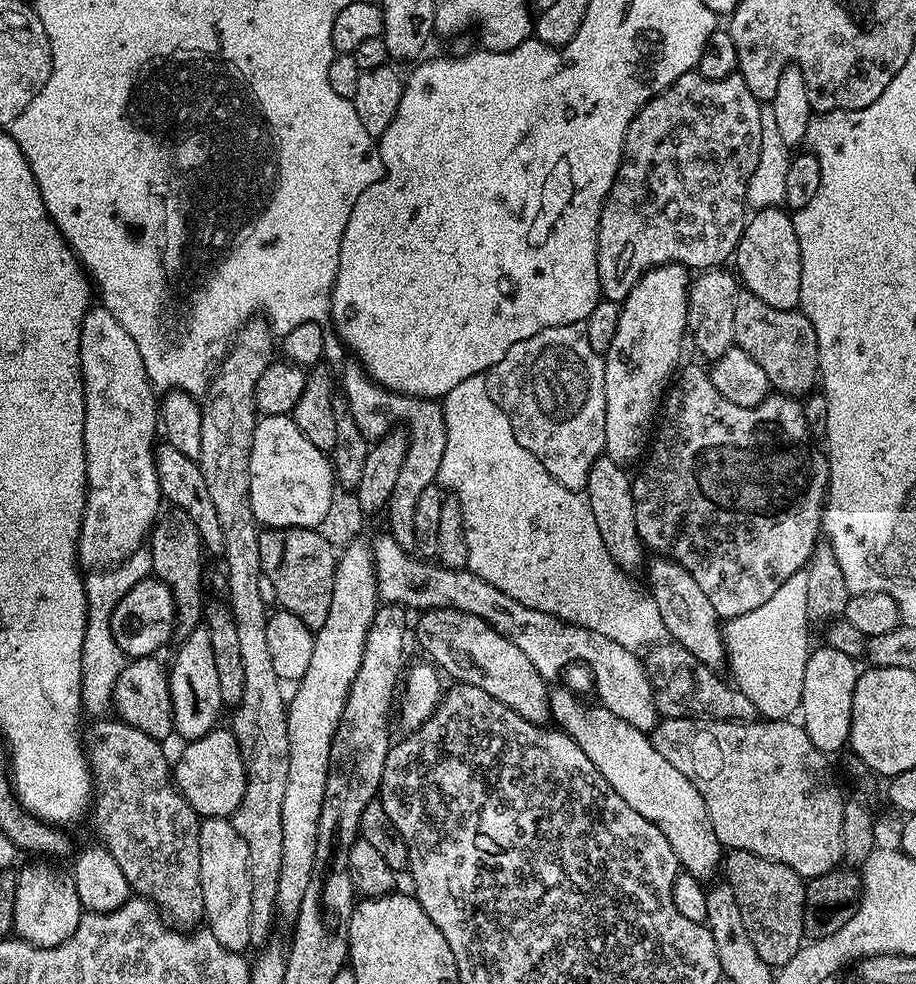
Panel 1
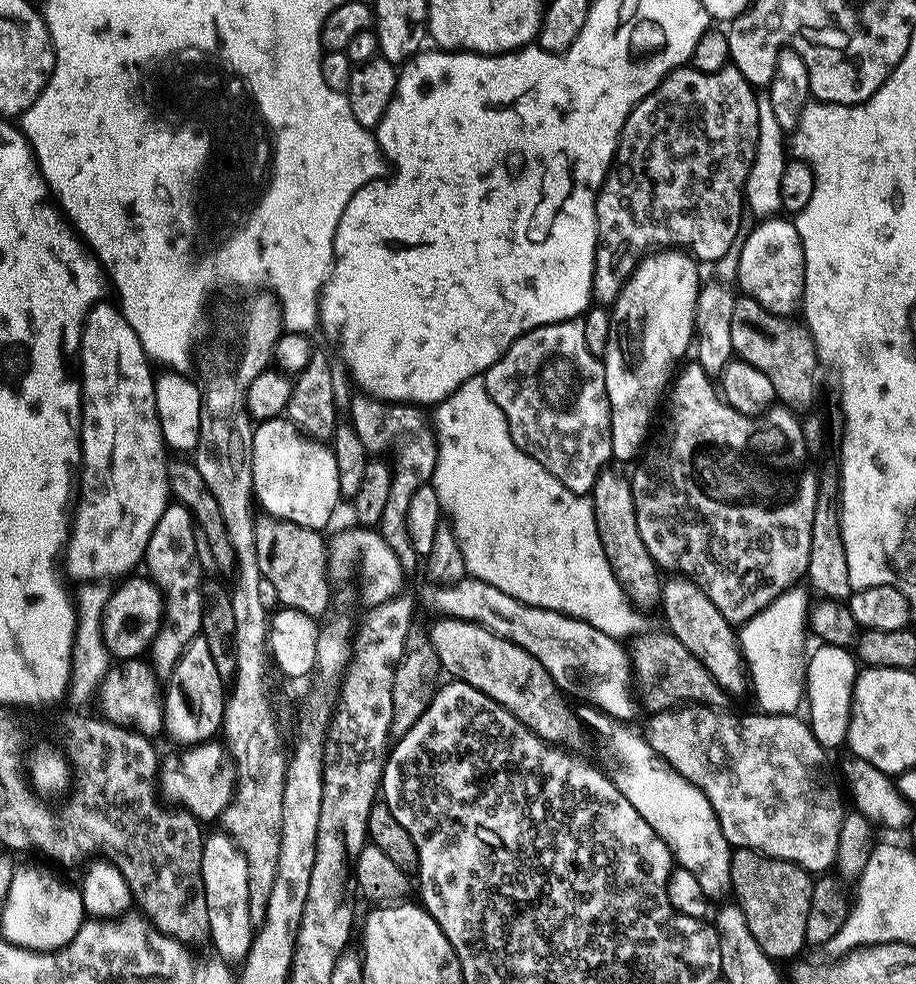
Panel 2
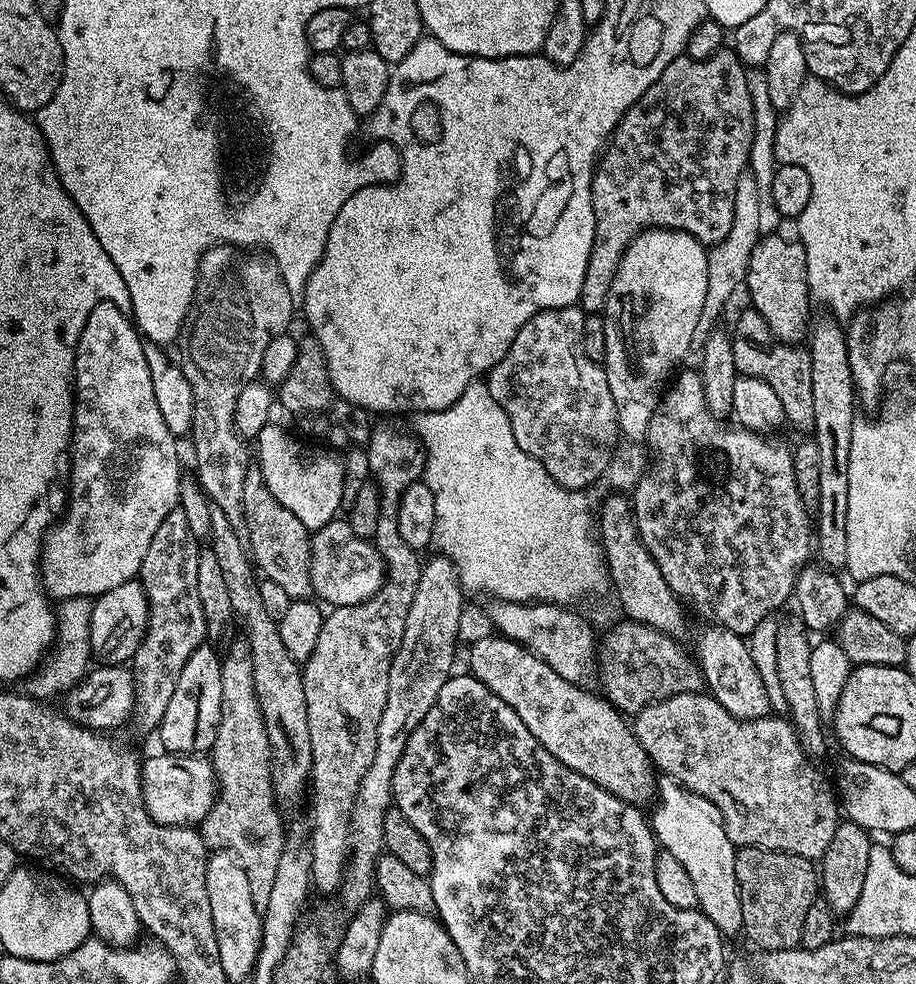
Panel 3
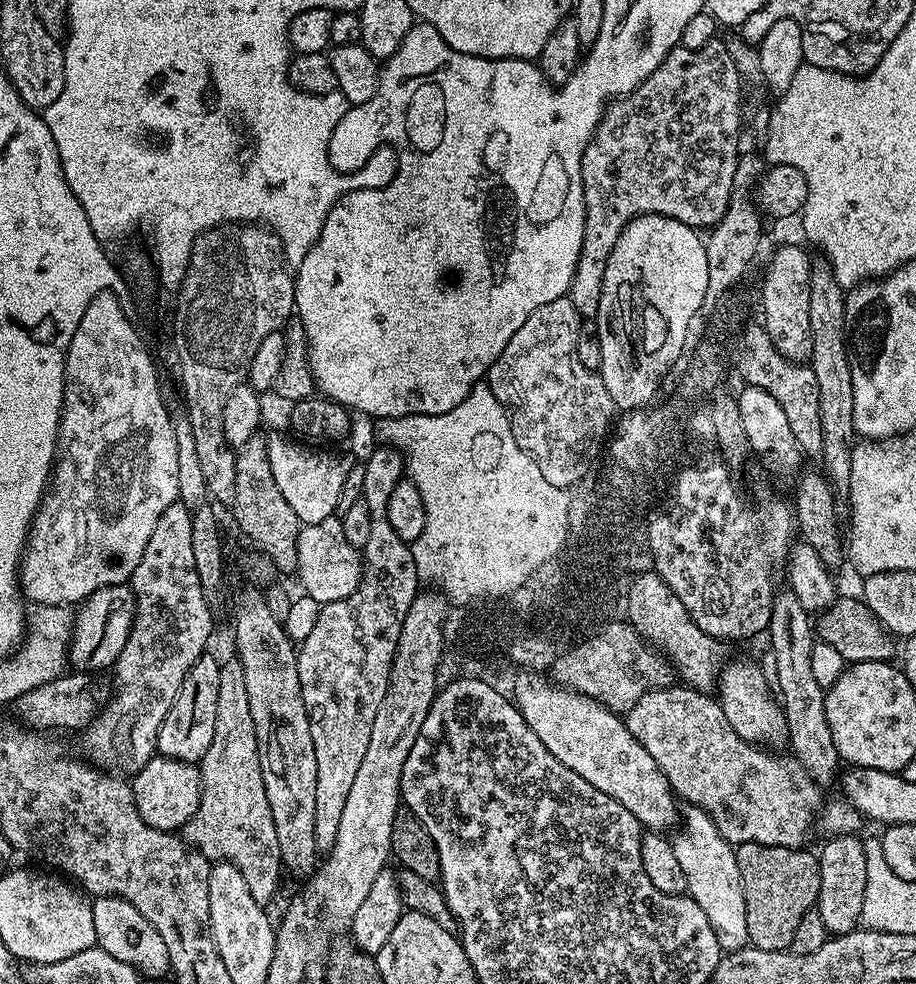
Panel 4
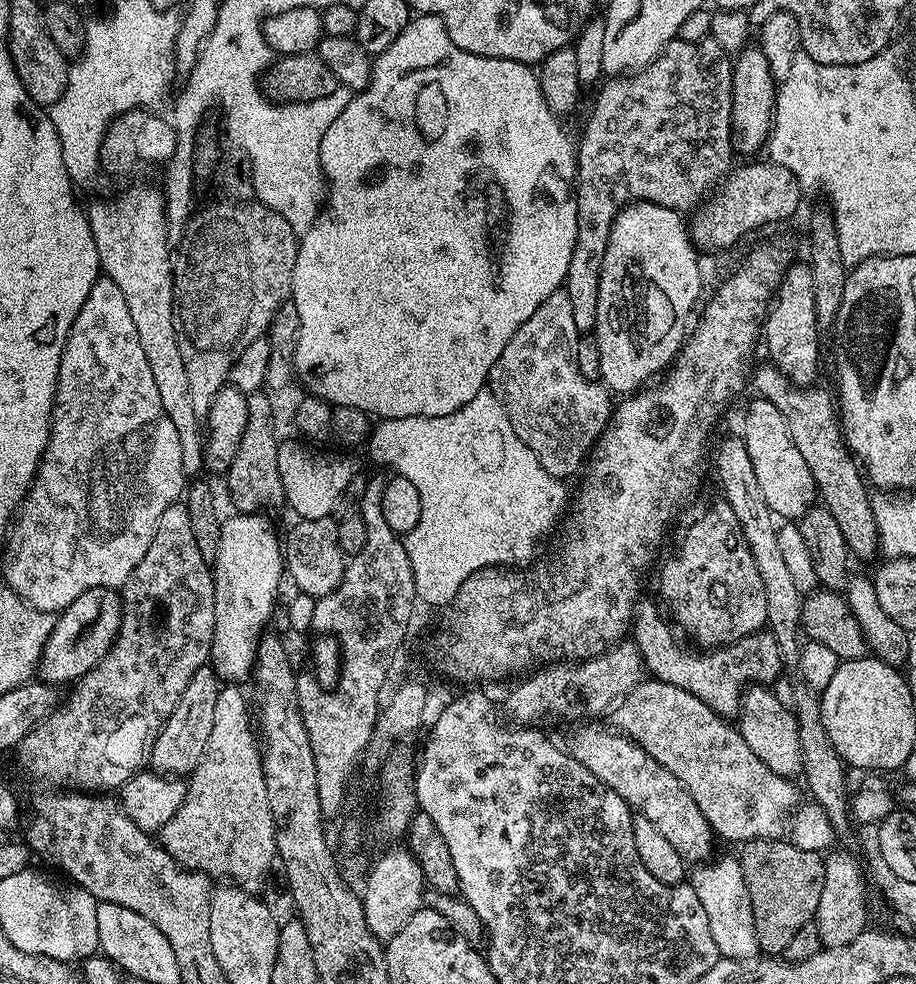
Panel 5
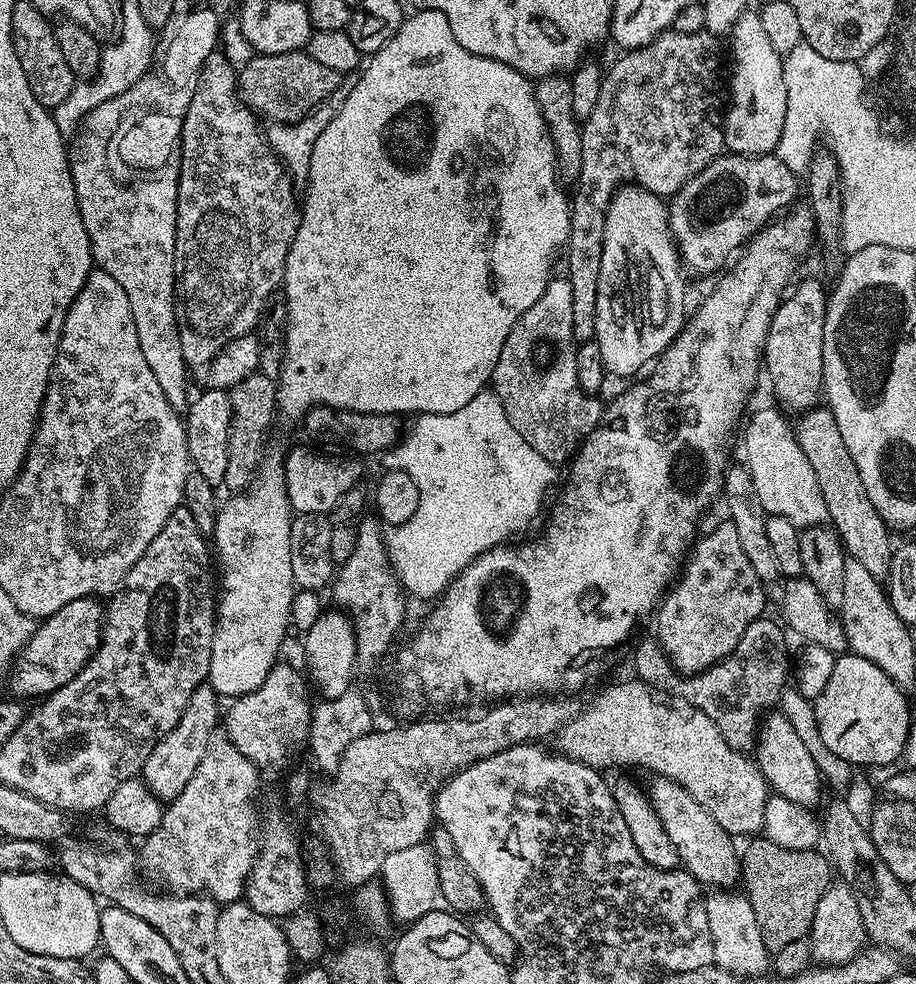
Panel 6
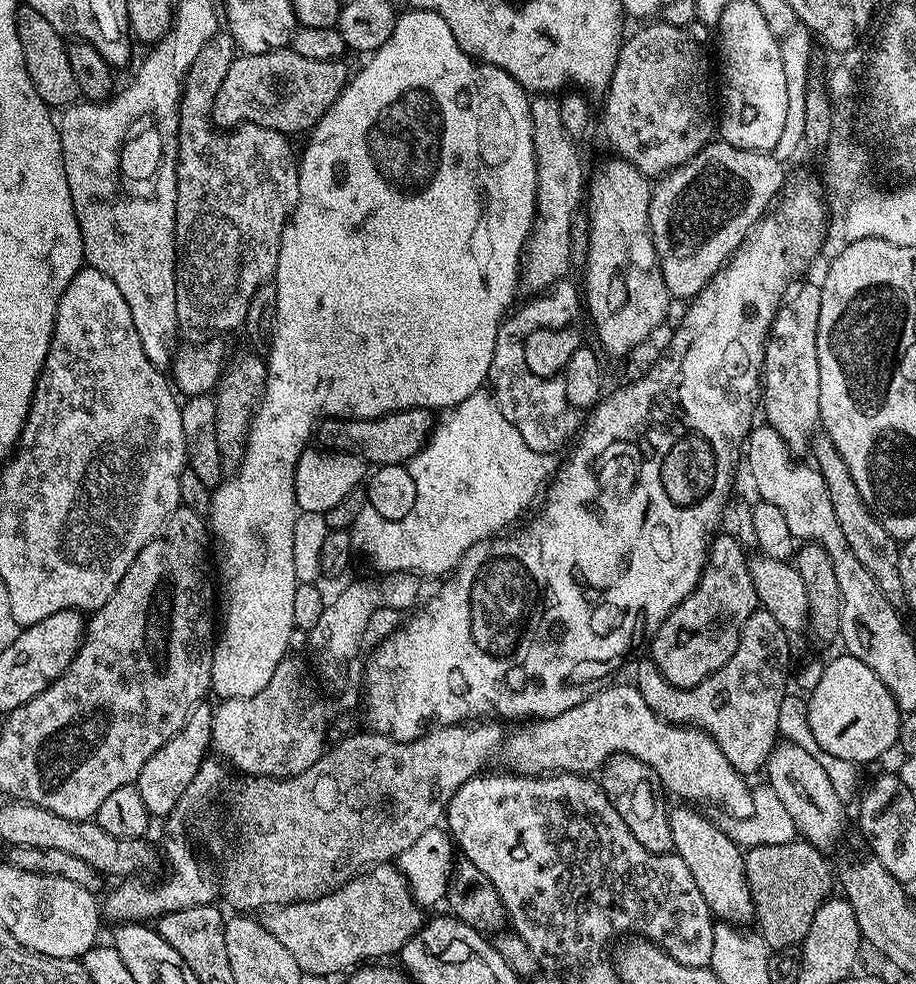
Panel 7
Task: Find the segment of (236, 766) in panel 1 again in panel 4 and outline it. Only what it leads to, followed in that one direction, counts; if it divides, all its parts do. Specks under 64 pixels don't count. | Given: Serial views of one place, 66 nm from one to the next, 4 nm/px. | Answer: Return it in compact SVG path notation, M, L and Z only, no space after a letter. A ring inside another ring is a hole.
M155 755L142 771L131 777L134 806L142 814L142 822L163 832L175 833L198 810L200 801L200 769L169 756Z

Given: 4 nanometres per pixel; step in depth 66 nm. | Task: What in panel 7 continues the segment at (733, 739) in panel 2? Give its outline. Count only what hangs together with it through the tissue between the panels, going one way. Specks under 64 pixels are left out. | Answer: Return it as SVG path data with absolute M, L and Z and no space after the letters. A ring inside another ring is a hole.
M628 682L628 684L612 684L609 683L609 688L601 687L599 690L592 693L587 700L583 700L578 706L574 706L570 710L566 710L562 714L557 716L545 716L543 718L533 719L531 722L525 723L516 733L509 735L505 739L504 743L500 745L498 749L498 756L501 756L505 760L507 767L511 771L521 776L543 776L545 774L555 774L558 772L575 772L577 774L596 774L600 769L604 767L604 763L616 756L620 752L622 754L630 754L634 758L638 758L642 762L646 762L654 770L654 774L658 774L660 784L664 787L665 793L671 794L672 792L676 796L681 796L681 801L684 802L696 802L692 800L721 800L722 803L728 807L728 816L732 818L739 818L741 816L747 816L752 810L752 788L750 784L747 784L745 777L738 770L734 770L734 766L730 766L730 762L726 762L726 756L722 754L722 750L718 750L718 744L714 742L714 738L710 738L710 734L703 732L701 728L693 728L691 726L685 726L682 724L671 724L668 720L661 718L654 710L650 710L650 706L646 706L646 698L642 698L642 694L638 691L635 683Z

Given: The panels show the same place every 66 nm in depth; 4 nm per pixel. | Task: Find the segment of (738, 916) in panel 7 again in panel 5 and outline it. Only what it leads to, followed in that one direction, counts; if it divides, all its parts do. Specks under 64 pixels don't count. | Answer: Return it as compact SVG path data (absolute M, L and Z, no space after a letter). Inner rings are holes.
M596 722L584 723L588 724L582 725L572 736L572 757L582 762L582 766L586 766L594 778L614 790L614 794L621 796L635 813L654 822L654 826L658 826L658 831L671 842L674 850L678 850L684 861L707 861L713 855L714 833L702 810L698 810L698 802L690 798L686 786L682 786L682 782L678 782L678 778L674 778L666 766L650 758L650 754L646 754L646 750L642 750L642 746L635 744L628 736L616 730L607 732L606 729L599 728Z

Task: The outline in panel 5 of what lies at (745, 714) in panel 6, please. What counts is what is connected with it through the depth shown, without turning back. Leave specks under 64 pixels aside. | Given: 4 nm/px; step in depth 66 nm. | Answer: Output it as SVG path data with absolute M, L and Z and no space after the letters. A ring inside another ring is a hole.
M641 599L637 603L630 629L631 639L644 659L647 675L653 680L678 686L678 690L686 690L694 694L694 698L702 698L702 702L706 702L706 706L710 706L710 710L719 716L739 717L740 700L745 687L753 684L772 686L785 671L786 657L771 632L761 630L738 642L726 644L723 648L687 648L684 645L685 637L670 623L665 609L657 604L652 600Z

